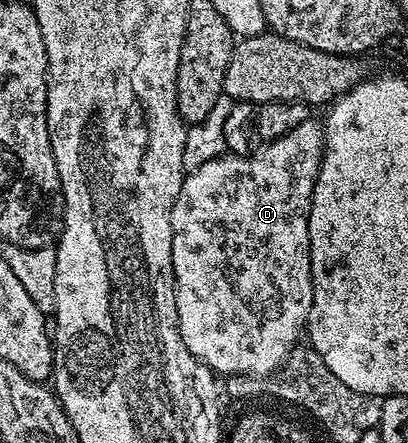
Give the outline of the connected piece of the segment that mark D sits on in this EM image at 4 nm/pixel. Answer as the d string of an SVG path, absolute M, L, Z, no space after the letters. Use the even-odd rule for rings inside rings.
M313 117L296 124L292 132L280 136L275 142L268 142L257 152L243 156L226 152L221 157L201 164L198 170L189 171L183 177L180 196L172 208L172 268L174 269L174 295L176 296L176 316L180 336L203 366L213 370L215 375L222 376L255 376L254 374L273 375L282 367L286 357L295 346L299 345L301 336L310 321L310 309L314 303L314 281L310 267L310 237L308 220L310 219L310 197L320 172L322 153L326 151L326 132L321 121L314 122Z

